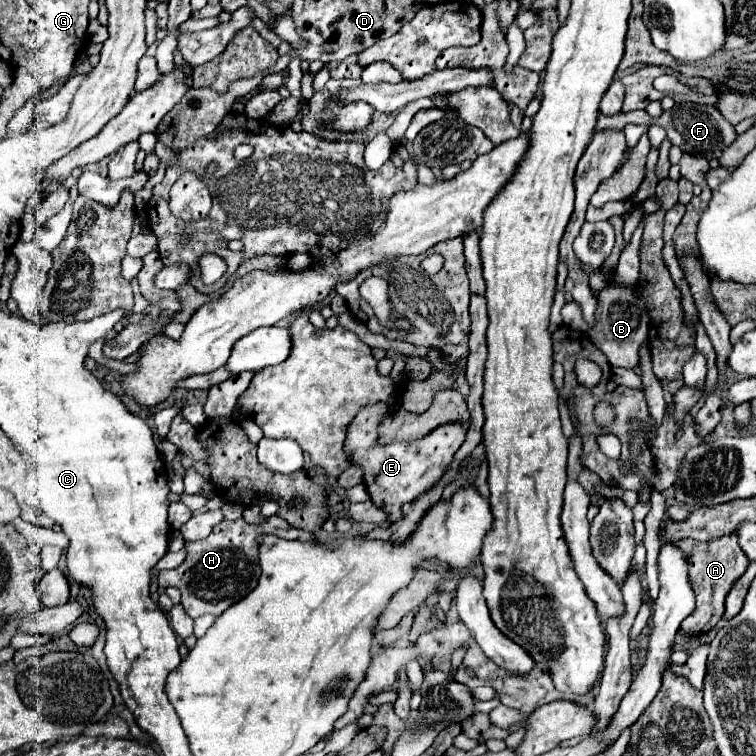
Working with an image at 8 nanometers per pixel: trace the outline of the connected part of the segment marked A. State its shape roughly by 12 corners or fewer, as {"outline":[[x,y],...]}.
{"outline":[[735,534],[679,540],[689,554],[695,610],[687,636],[711,630],[749,566]]}

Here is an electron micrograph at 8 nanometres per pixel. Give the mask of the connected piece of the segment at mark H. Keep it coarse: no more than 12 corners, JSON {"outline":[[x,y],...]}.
{"outline":[[223,520],[161,570],[191,618],[221,616],[259,580],[257,530]]}

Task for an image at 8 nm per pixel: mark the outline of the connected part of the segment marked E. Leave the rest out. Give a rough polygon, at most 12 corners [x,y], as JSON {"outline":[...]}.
{"outline":[[387,402],[359,408],[343,450],[395,522],[443,476],[461,422],[377,444]]}

